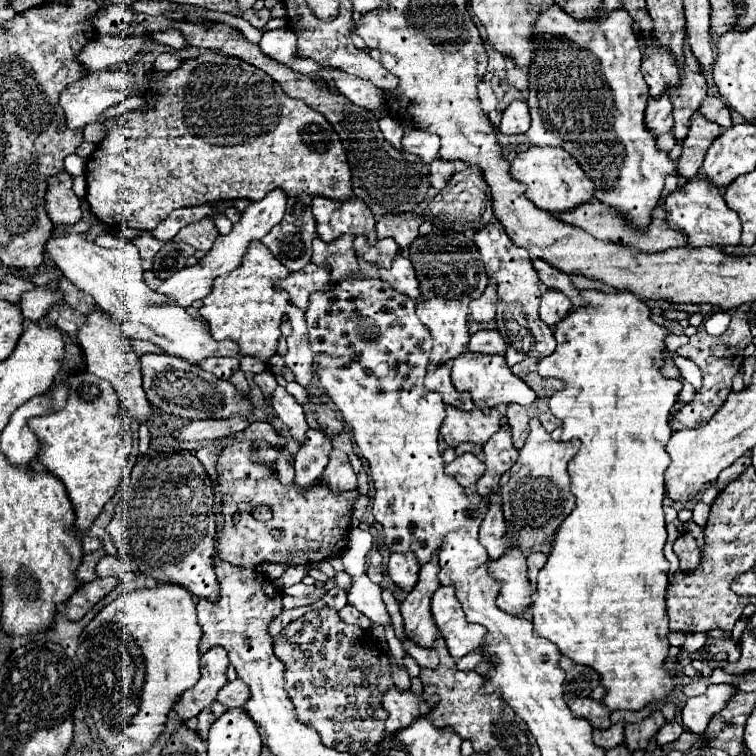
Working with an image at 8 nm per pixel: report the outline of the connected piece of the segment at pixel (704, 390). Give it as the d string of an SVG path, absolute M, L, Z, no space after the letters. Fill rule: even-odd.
M748 306L734 308L732 322L722 336L708 336L704 326L700 326L698 332L694 336L690 336L690 342L676 350L680 356L684 356L700 366L704 380L702 380L702 388L694 394L694 400L688 402L680 410L680 414L676 414L676 418L672 418L672 422L670 422L672 430L702 426L704 422L708 422L714 416L714 412L724 404L726 396L732 392L732 376L740 370L742 360L744 360L744 348L752 342L752 334L750 334L750 326L748 326L748 310L750 310Z

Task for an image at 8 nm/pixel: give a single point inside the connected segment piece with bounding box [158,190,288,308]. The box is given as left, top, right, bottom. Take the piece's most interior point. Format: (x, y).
(195, 283)

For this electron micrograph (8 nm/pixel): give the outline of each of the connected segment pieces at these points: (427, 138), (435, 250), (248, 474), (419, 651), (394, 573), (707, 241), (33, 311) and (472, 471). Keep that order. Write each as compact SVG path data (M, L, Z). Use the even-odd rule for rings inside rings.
M412 130L410 134L404 134L404 150L420 156L426 164L430 164L432 158L438 156L440 138L436 134L432 134L432 132Z
M456 230L426 234L414 240L414 244L408 248L408 258L414 264L422 292L422 298L416 304L416 314L434 338L430 362L436 364L460 356L470 340L468 304L478 298L488 284L484 262L476 250L476 244L464 232Z
M234 440L234 444L222 448L218 456L216 486L222 494L224 524L216 530L216 556L240 568L256 568L264 562L302 566L340 556L348 544L354 502L360 492L336 492L324 482L310 488L298 488L296 484L284 486L274 468L252 460L256 454L254 442ZM258 506L268 506L274 512L274 518L258 522L252 516ZM272 528L282 528L284 538L274 540L270 534Z
M404 636L404 648L418 662L420 668L436 668L438 666L438 656L436 656L434 648L422 648L422 646L418 646L414 640L410 640L406 636Z
M392 552L390 554L390 562L388 562L388 574L392 578L392 582L396 586L400 586L402 590L410 592L418 580L418 570L420 570L420 564L416 562L416 554L412 552L406 552L406 554L400 554L400 552Z
M698 176L688 180L684 186L676 188L664 198L664 212L666 222L688 236L688 246L726 246L726 244L740 244L740 218L722 198L722 190L712 184L706 176Z
M34 288L32 292L24 294L24 298L20 298L20 310L26 318L30 320L40 320L44 318L44 314L48 312L48 306L52 306L52 302L62 302L62 292L56 290L46 290L46 288Z
M460 454L454 458L454 462L446 464L446 474L452 476L460 486L472 488L476 480L484 474L484 464L474 454Z

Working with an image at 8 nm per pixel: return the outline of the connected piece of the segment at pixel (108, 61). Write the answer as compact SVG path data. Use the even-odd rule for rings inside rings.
M96 36L78 54L76 60L88 70L106 70L120 62L130 60L142 50L142 38L122 38L122 36Z

